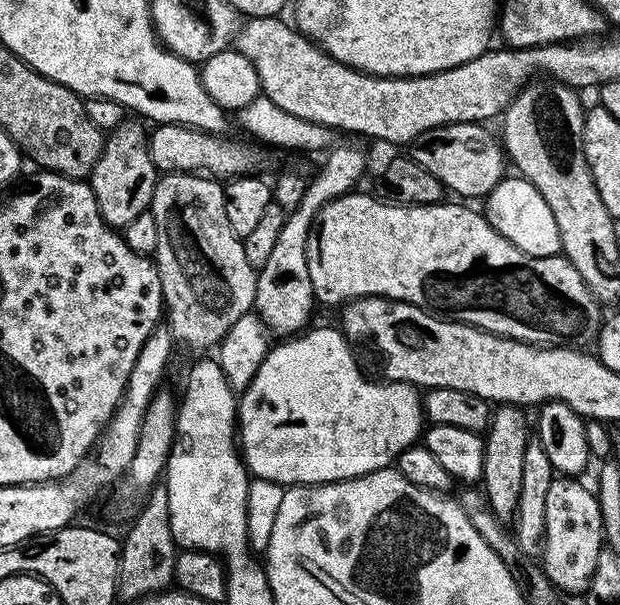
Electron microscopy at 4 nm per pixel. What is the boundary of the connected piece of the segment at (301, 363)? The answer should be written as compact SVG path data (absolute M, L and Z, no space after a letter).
M311 326L305 333L299 333L293 337L286 337L281 341L275 342L273 346L271 346L270 352L264 357L260 369L256 369L256 377L252 377L252 381L246 386L246 390L241 392L240 398L237 400L237 434L240 436L241 457L245 460L249 474L255 479L267 479L270 482L276 482L283 485L317 485L320 483L339 483L345 479L359 479L361 475L367 475L373 471L387 470L391 464L398 460L400 453L404 453L404 449L415 446L415 444L419 442L420 436L423 434L424 416L422 414L422 395L420 394L419 388L415 387L412 383L396 383L393 381L377 381L378 383L373 383L372 380L365 379L365 377L362 376L361 369L358 368L357 361L354 360L355 352L352 350L351 344L348 342L346 336L342 334L341 330L339 330L337 326L313 327L314 326Z

